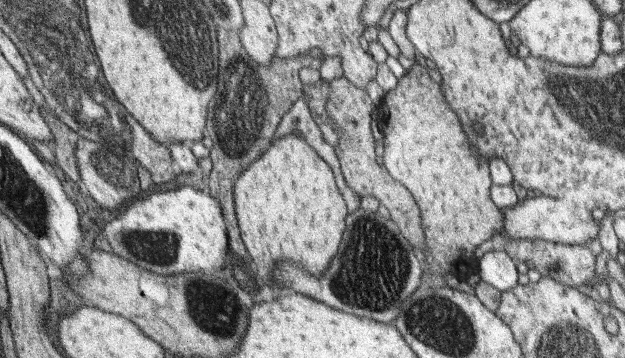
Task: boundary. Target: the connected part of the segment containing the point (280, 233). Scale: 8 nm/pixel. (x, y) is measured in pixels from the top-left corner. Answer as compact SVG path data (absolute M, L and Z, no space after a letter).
M290 133L272 141L264 155L237 178L233 199L241 237L250 255L250 264L256 266L261 284L278 287L273 282L273 270L282 261L298 263L314 277L320 276L330 266L343 239L348 211L330 166L318 156L304 137Z

